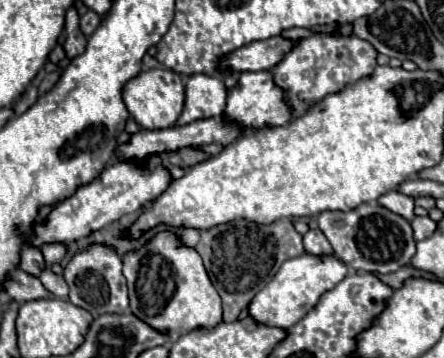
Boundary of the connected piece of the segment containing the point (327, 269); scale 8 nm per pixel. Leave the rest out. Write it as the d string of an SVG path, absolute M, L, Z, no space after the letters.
M303 254L299 258L291 258L283 262L275 278L259 294L255 294L255 298L249 304L249 316L263 326L275 326L283 330L291 328L317 304L317 300L327 290L339 284L345 278L345 274L347 274L347 266L335 256Z

